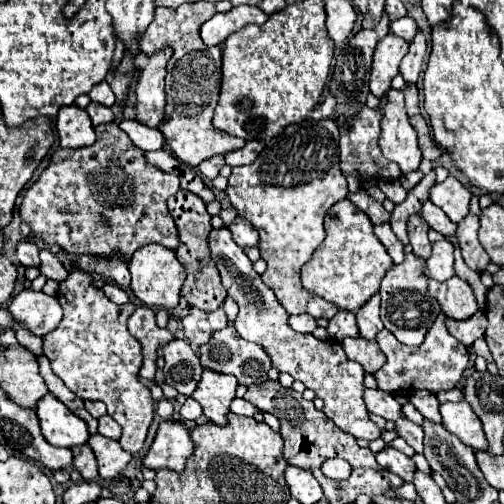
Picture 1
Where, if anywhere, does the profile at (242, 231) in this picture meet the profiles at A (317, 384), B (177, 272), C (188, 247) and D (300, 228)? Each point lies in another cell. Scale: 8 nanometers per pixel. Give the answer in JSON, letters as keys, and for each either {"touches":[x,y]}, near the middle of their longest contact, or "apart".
{"A":{"touches":[234,239]},"B":"apart","C":"apart","D":{"touches":[252,226]}}

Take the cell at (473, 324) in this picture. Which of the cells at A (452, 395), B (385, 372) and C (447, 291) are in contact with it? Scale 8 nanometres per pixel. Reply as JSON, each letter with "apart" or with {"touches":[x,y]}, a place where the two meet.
{"A":"apart","B":{"touches":[453,335]},"C":{"touches":[462,319]}}

